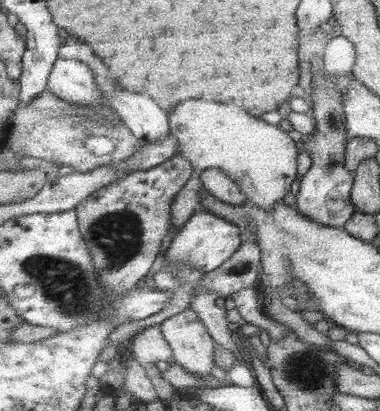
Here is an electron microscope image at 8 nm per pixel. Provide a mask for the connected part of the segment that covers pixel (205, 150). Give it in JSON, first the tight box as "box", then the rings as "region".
{"box":[169,100,298,212],"region":[[[188,100],[169,116],[171,132],[180,142],[180,153],[194,166],[194,176],[209,168],[221,168],[238,183],[254,205],[266,212],[290,192],[298,174],[298,147],[288,132],[248,114],[246,108],[220,102]]]}

